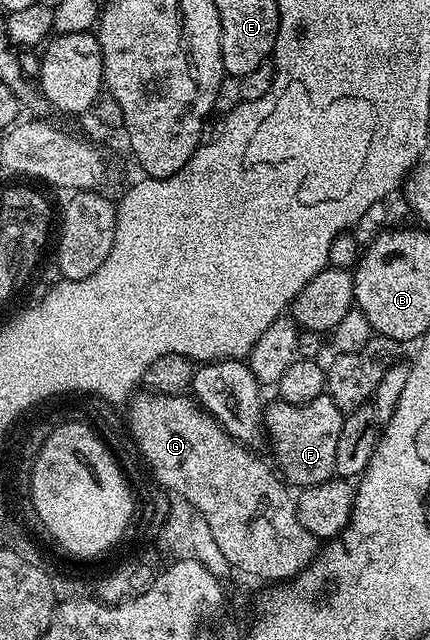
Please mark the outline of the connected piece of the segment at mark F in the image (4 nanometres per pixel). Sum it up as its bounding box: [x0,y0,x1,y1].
[264,395,345,487]

